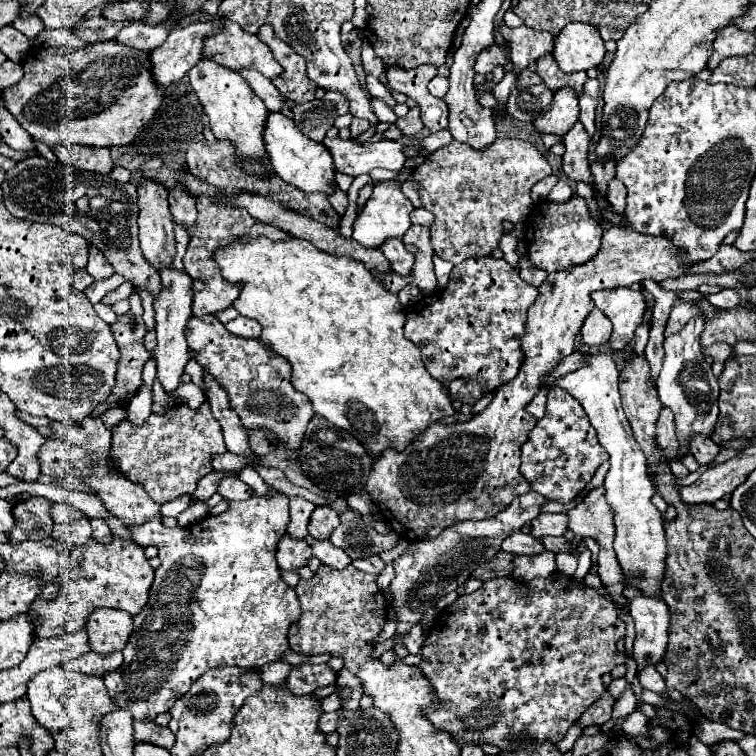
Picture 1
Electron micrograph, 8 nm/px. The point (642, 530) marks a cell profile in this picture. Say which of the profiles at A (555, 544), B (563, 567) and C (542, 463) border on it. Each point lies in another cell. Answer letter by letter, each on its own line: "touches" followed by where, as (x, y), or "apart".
A: apart
B: apart
C: touches (587, 419)

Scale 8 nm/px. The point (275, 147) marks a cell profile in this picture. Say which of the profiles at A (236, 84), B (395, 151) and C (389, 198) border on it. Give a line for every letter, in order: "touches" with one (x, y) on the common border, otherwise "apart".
A: touches (262, 137)
B: touches (329, 152)
C: apart

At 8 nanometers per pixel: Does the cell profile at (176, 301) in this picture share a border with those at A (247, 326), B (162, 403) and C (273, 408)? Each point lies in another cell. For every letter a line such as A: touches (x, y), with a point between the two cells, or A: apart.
A: apart
B: touches (161, 385)
C: touches (185, 330)

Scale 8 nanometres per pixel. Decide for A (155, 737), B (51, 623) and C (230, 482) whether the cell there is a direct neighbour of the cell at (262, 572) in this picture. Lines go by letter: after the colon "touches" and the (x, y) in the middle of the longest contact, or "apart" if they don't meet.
A: touches (144, 721)
B: touches (147, 595)
C: touches (242, 500)

